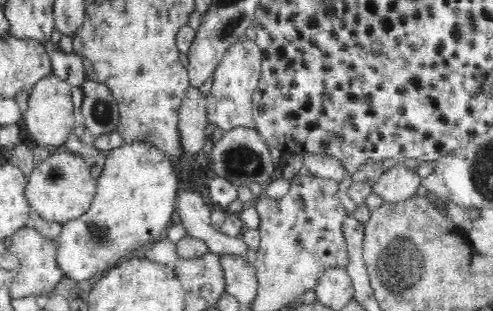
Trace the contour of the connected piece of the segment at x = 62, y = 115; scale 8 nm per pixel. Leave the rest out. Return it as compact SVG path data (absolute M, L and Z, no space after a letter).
M49 74L36 82L29 91L27 109L22 114L25 128L29 132L31 144L53 148L67 141L74 128L75 104L72 98L72 86L55 74Z

